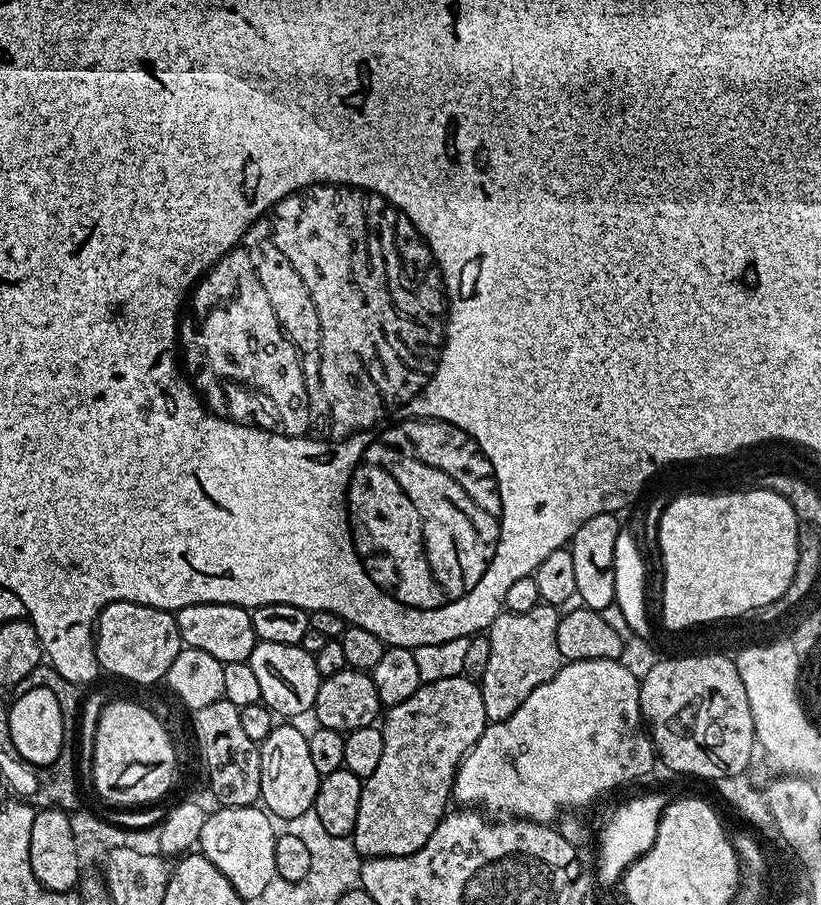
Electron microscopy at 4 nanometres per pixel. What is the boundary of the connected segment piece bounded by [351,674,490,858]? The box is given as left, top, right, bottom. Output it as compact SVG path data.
M463 674L454 678L441 678L439 682L421 683L420 688L414 690L410 698L406 698L406 702L398 702L398 706L387 709L382 720L382 759L374 774L363 777L358 822L351 835L361 857L409 856L426 846L430 834L434 834L449 811L460 761L475 746L478 738L482 738L489 723L479 683Z

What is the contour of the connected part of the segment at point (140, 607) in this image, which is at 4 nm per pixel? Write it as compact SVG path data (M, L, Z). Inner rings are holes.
M110 602L100 611L94 629L95 663L99 671L106 672L109 677L114 678L120 672L116 678L120 682L159 685L167 677L170 662L178 658L181 647L175 615L149 604Z

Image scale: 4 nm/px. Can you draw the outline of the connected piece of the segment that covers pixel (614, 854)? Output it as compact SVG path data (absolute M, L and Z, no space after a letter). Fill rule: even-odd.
M650 792L630 799L615 810L610 822L606 823L601 834L598 834L596 844L597 859L594 870L597 870L596 874L602 885L617 885L628 867L654 844L661 816L671 801L671 797L664 792Z

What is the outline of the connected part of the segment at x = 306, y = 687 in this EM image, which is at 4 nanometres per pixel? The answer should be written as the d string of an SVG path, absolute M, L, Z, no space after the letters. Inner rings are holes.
M257 642L247 659L250 670L254 670L258 686L262 689L262 703L271 708L280 718L296 718L303 712L312 712L318 698L318 686L322 677L318 674L316 657L313 653L302 650L299 644L282 642Z

